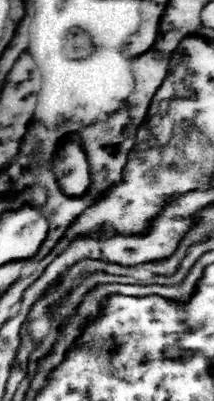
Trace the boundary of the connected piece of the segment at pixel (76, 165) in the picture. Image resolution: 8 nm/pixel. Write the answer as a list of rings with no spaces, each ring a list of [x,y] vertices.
[[[66,140],[56,156],[54,156],[54,174],[56,180],[66,192],[66,196],[82,196],[90,184],[90,174],[88,174],[88,160],[80,144]]]

